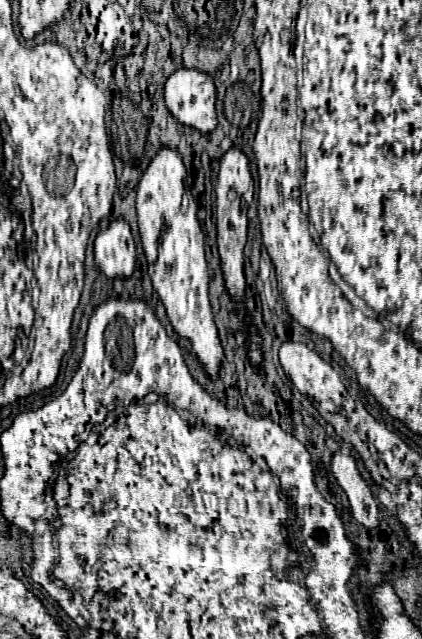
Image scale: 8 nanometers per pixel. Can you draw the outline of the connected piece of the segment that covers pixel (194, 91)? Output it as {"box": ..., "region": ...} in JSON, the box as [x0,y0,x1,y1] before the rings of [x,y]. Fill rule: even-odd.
{"box":[164,68,218,134],"region":[[[188,68],[176,70],[166,82],[164,100],[172,116],[184,126],[192,126],[202,134],[210,134],[218,124],[216,122],[216,86],[206,72],[188,70]]]}

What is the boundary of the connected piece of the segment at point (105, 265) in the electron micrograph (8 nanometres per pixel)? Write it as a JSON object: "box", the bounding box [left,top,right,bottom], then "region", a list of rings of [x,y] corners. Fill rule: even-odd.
{"box":[94,220,136,278],"region":[[[114,220],[108,230],[100,232],[94,242],[96,266],[106,278],[130,278],[136,266],[136,248],[130,226]]]}

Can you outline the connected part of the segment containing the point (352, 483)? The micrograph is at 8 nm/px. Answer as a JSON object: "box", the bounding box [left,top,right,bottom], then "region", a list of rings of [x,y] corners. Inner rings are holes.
{"box":[332,450,380,529],"region":[[[340,450],[334,452],[332,474],[348,494],[354,518],[368,529],[376,528],[380,523],[378,501],[372,496],[368,484],[358,474],[354,458],[342,454]]]}

